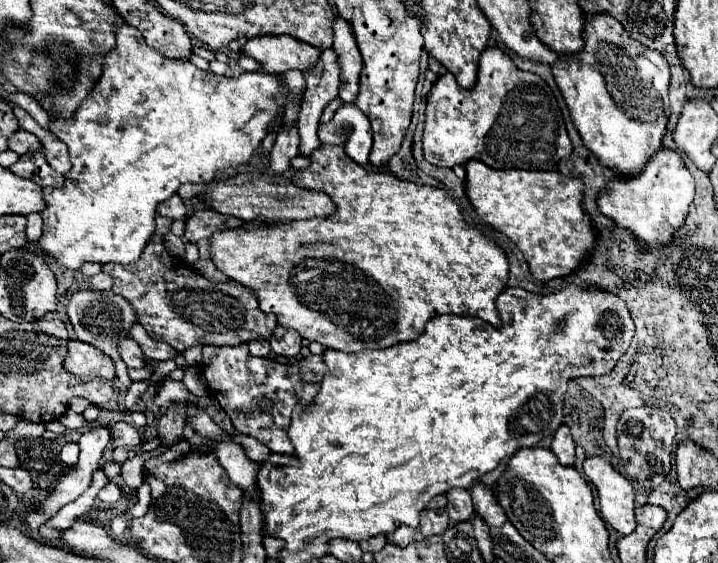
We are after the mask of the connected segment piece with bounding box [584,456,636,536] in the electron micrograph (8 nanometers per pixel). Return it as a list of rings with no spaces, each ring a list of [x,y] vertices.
[[[600,456],[584,460],[584,474],[598,492],[602,518],[624,536],[634,532],[634,488],[630,480]]]

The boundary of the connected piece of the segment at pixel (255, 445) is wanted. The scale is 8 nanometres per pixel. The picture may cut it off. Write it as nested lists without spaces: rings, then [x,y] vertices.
[[[234,434],[232,436],[238,444],[242,444],[244,448],[246,448],[246,454],[248,454],[248,458],[252,458],[252,460],[256,460],[256,462],[264,462],[264,460],[268,460],[268,456],[272,454],[262,442],[258,442],[256,438],[252,438],[252,436],[244,436],[244,434]]]

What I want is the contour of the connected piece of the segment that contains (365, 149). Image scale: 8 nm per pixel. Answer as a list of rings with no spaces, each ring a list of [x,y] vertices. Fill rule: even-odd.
[[[340,106],[328,124],[320,124],[320,142],[342,144],[346,154],[360,166],[370,166],[368,154],[372,148],[370,120],[358,106]]]

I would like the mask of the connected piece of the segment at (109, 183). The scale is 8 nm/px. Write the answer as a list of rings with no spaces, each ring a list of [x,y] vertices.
[[[118,24],[118,28],[116,28],[116,46],[108,54],[108,58],[104,62],[102,78],[94,86],[94,90],[82,100],[80,108],[76,110],[76,114],[72,118],[50,122],[50,132],[56,134],[70,150],[72,170],[64,176],[66,180],[64,180],[62,188],[44,188],[42,190],[42,196],[44,196],[44,202],[46,202],[46,208],[42,210],[44,232],[42,232],[40,240],[38,240],[42,252],[54,256],[62,266],[72,268],[72,270],[80,268],[84,262],[100,262],[100,264],[106,264],[106,262],[134,264],[134,262],[138,262],[142,250],[146,248],[146,244],[154,236],[154,230],[156,230],[154,218],[156,218],[158,204],[162,204],[168,198],[172,198],[182,184],[188,184],[188,182],[212,182],[224,170],[248,164],[252,154],[258,150],[262,140],[272,130],[274,122],[282,114],[282,110],[288,104],[288,100],[290,100],[290,92],[288,92],[288,88],[286,88],[284,80],[282,80],[282,74],[268,74],[268,72],[258,70],[258,72],[244,72],[238,78],[218,76],[214,72],[206,72],[206,70],[196,68],[188,60],[166,58],[164,54],[160,54],[158,50],[154,50],[152,46],[146,44],[146,40],[144,40],[144,36],[142,36],[142,32],[138,28],[134,28],[130,24]]]

